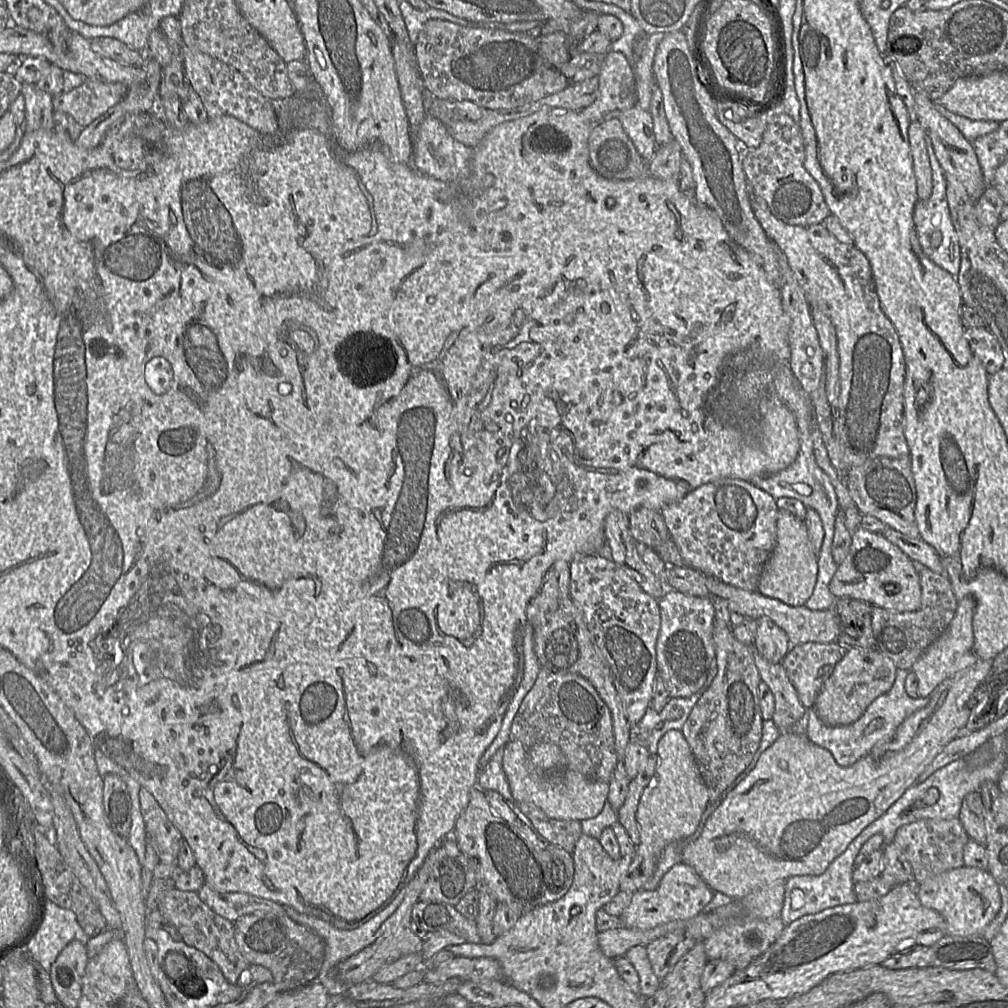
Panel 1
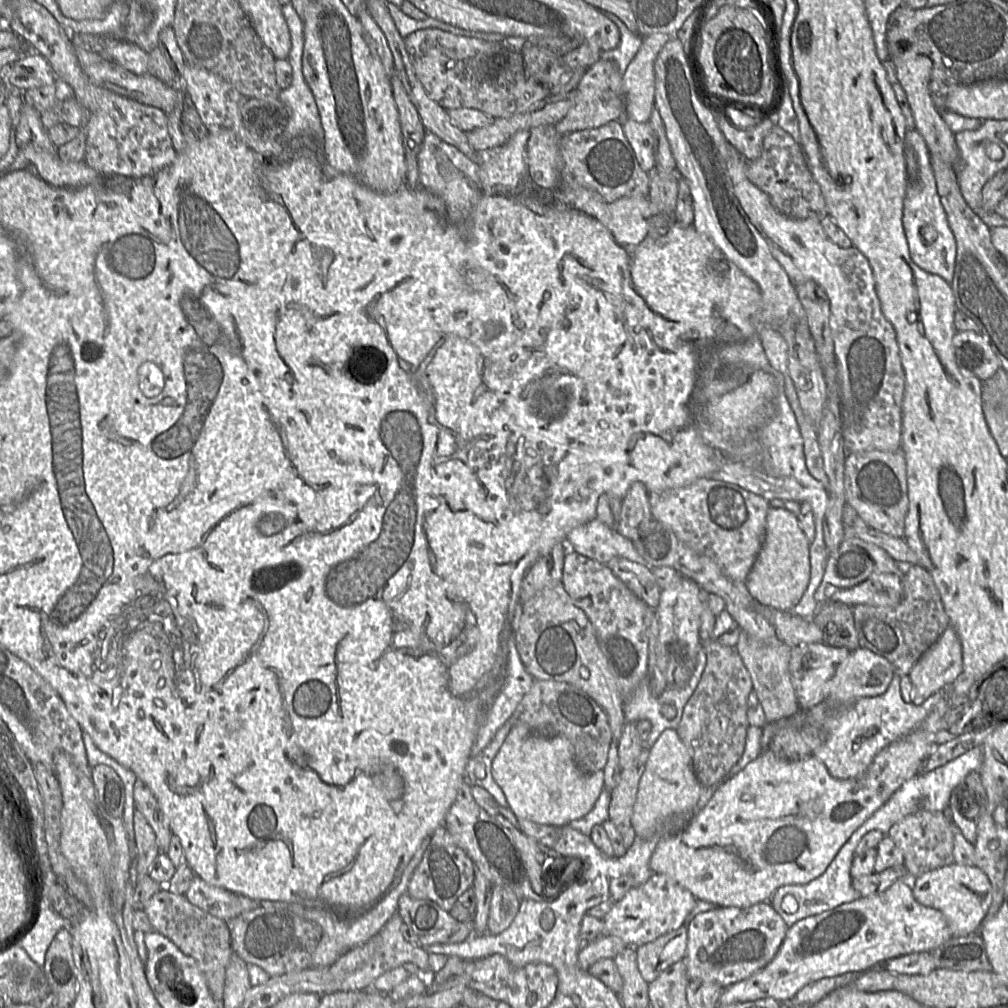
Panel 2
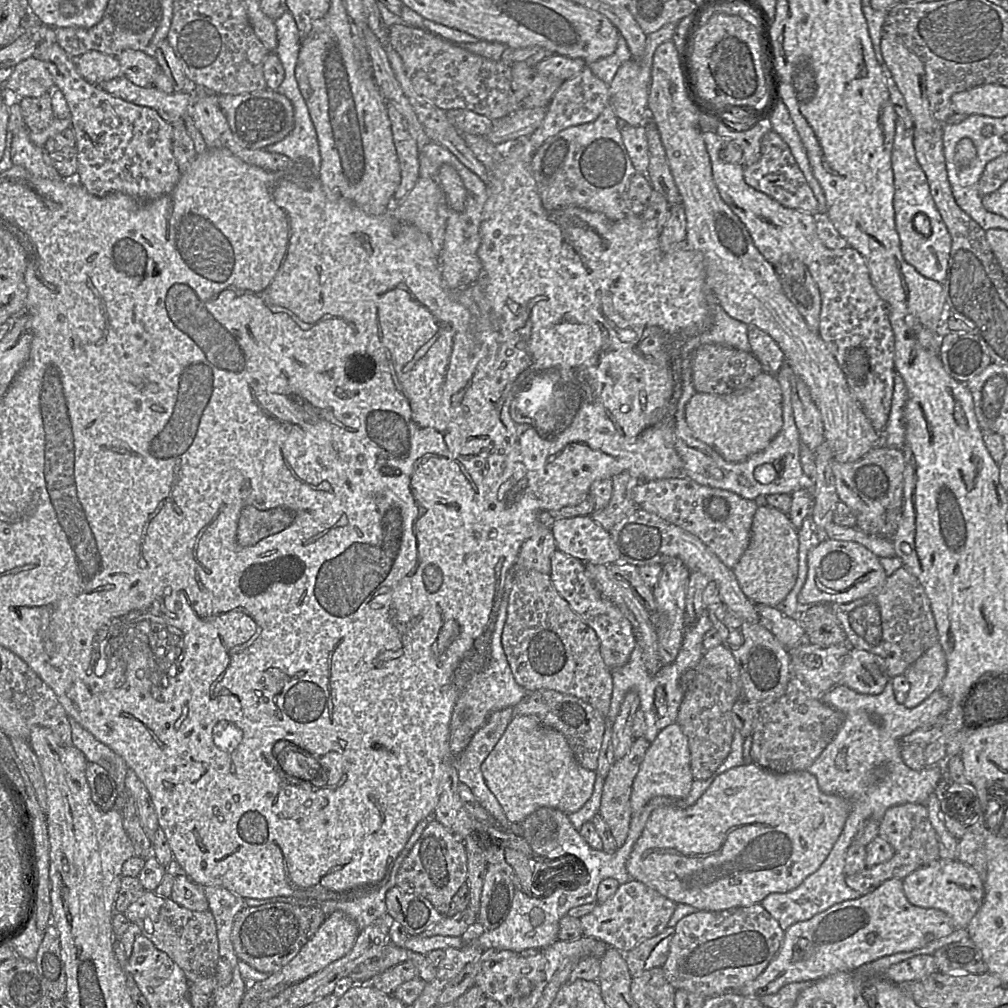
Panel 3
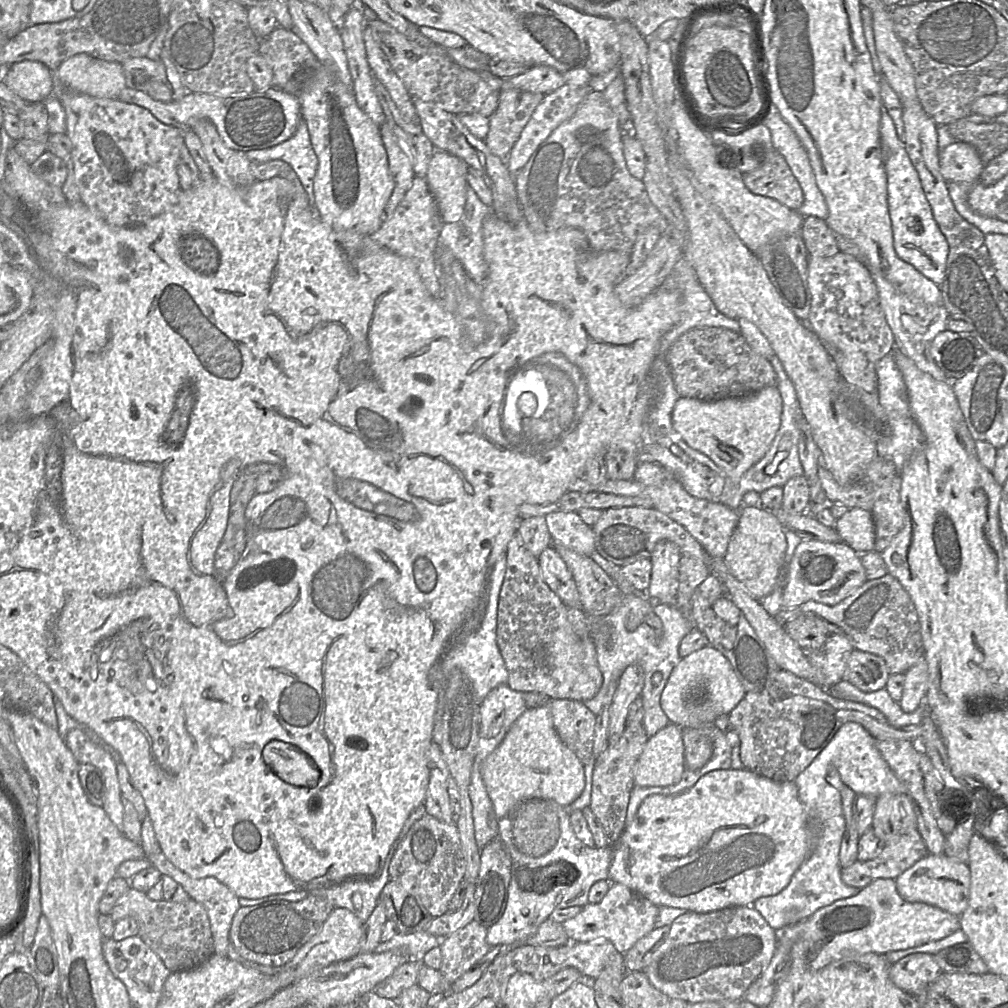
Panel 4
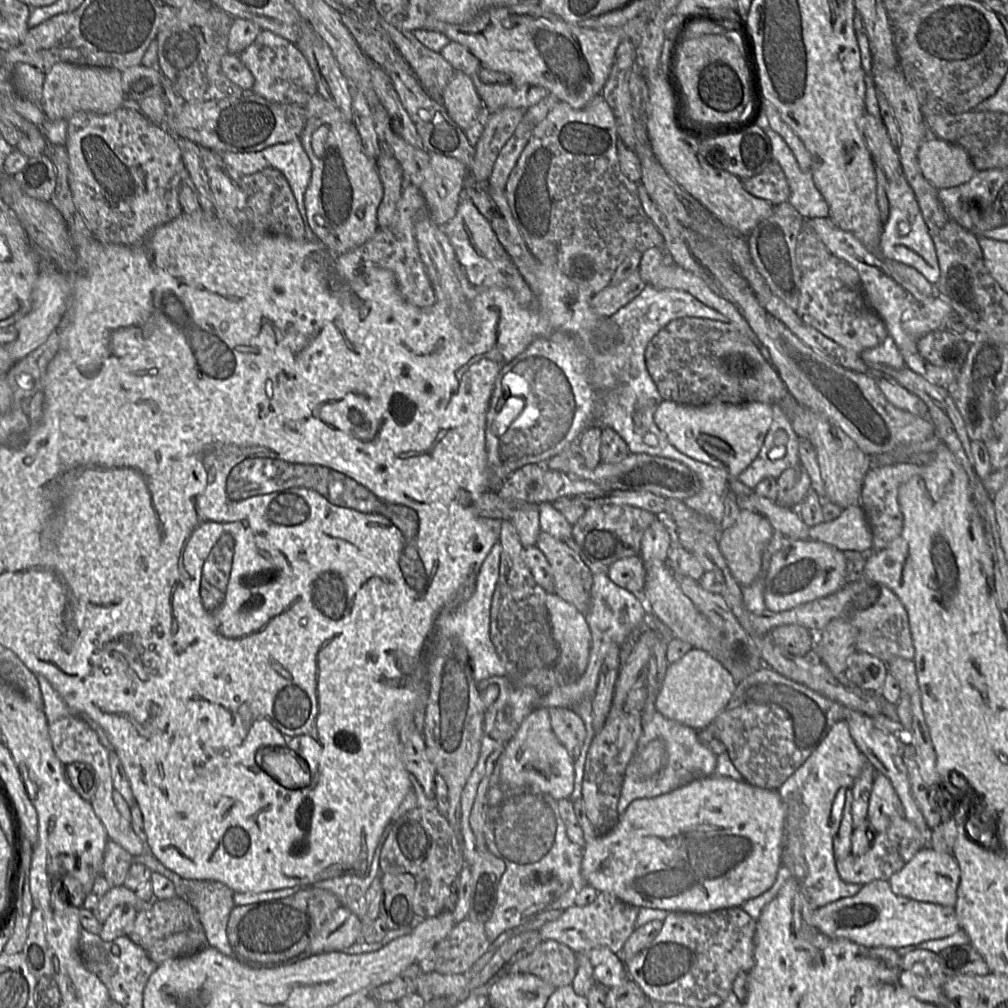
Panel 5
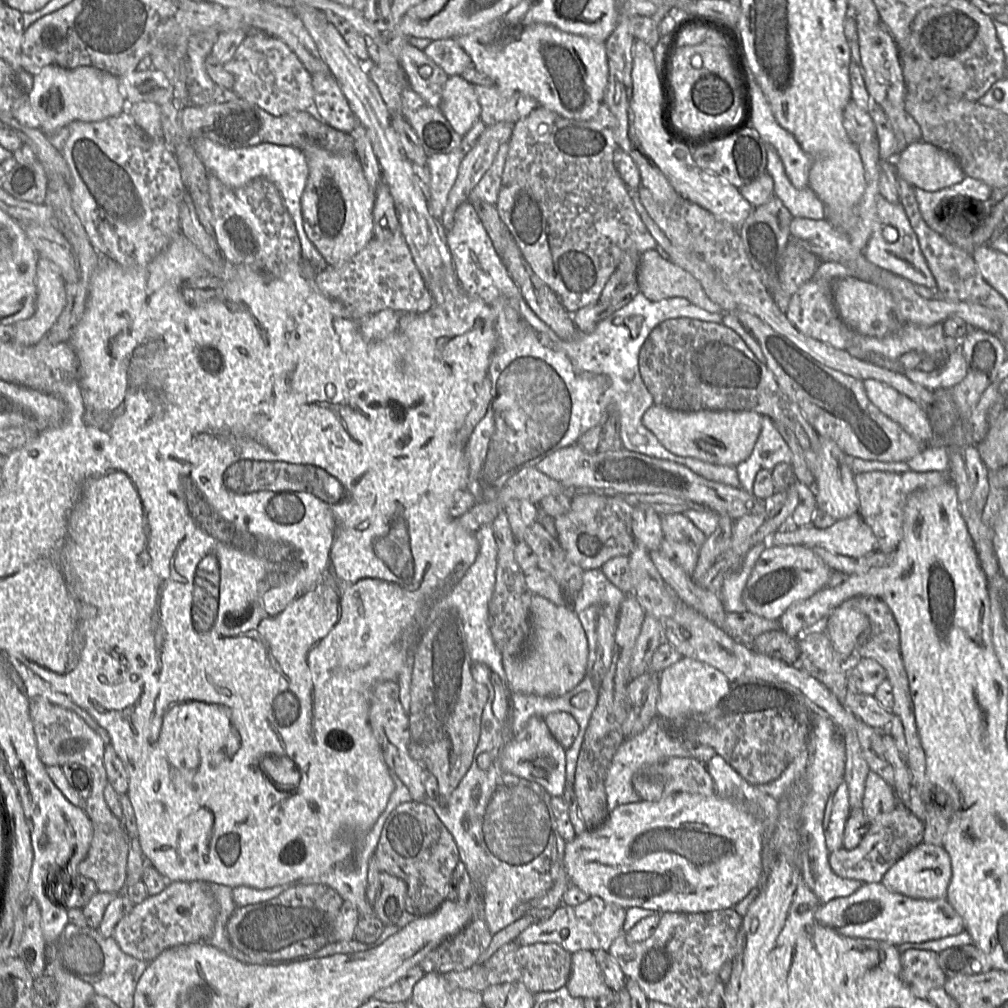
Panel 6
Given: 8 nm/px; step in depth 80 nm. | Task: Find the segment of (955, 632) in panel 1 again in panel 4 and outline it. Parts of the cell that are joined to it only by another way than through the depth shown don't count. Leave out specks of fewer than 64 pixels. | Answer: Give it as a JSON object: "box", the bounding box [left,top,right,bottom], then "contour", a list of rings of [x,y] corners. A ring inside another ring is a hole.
{"box":[899,659,931,713],"contour":[[[924,659],[920,660],[909,668],[904,676],[903,694],[899,705],[905,713],[912,713],[924,703],[931,684],[927,662]]]}

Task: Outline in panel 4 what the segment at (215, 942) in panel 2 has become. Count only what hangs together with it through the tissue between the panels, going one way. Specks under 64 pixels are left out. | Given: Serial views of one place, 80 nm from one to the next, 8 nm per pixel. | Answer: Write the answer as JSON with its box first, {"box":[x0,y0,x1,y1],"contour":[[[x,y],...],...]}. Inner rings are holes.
{"box":[110,888,214,972],"contour":[[[130,888],[115,903],[110,916],[114,922],[131,917],[137,921],[143,942],[163,961],[171,972],[200,966],[214,954],[213,936],[207,912],[202,904],[189,899],[185,902],[151,900],[145,892]]]}

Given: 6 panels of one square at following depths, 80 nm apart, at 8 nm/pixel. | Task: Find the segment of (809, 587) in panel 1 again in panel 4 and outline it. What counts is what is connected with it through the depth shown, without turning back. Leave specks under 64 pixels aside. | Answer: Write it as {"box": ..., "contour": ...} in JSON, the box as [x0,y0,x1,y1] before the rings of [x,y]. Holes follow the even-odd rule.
{"box":[723,506,786,601],"contour":[[[743,506],[739,510],[738,524],[723,560],[730,574],[744,586],[751,597],[761,601],[779,584],[786,550],[786,529],[776,514],[762,506]]]}

